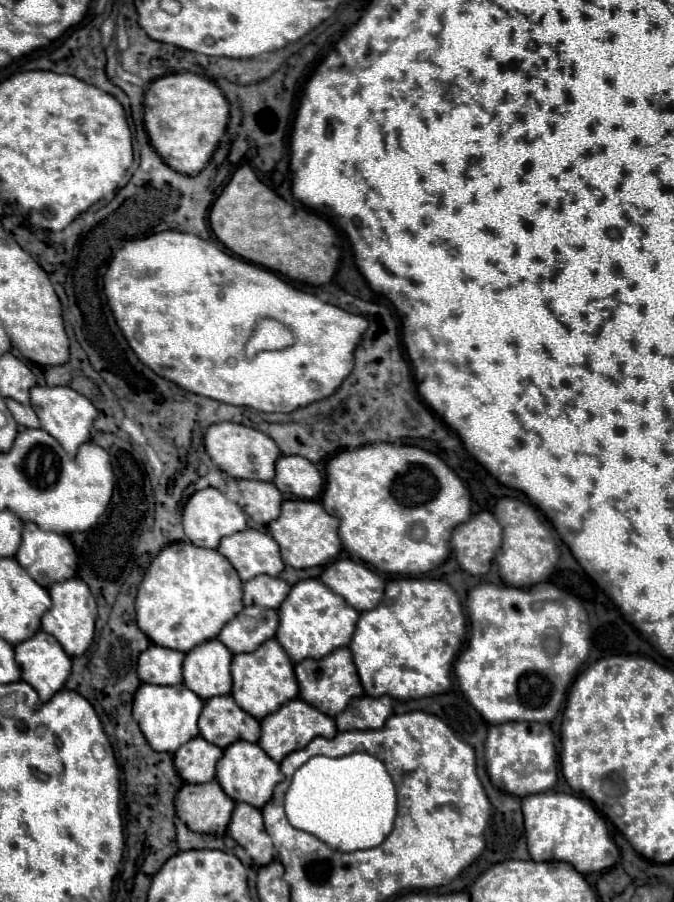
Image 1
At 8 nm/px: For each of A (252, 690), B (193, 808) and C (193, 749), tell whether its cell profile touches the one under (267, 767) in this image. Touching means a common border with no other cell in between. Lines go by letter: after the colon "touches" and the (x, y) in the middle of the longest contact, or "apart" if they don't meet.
A: apart
B: touches (224, 791)
C: touches (216, 763)

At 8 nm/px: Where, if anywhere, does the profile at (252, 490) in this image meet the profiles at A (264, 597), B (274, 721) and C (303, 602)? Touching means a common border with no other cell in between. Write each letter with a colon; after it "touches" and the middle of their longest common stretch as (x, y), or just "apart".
A: apart
B: apart
C: apart

